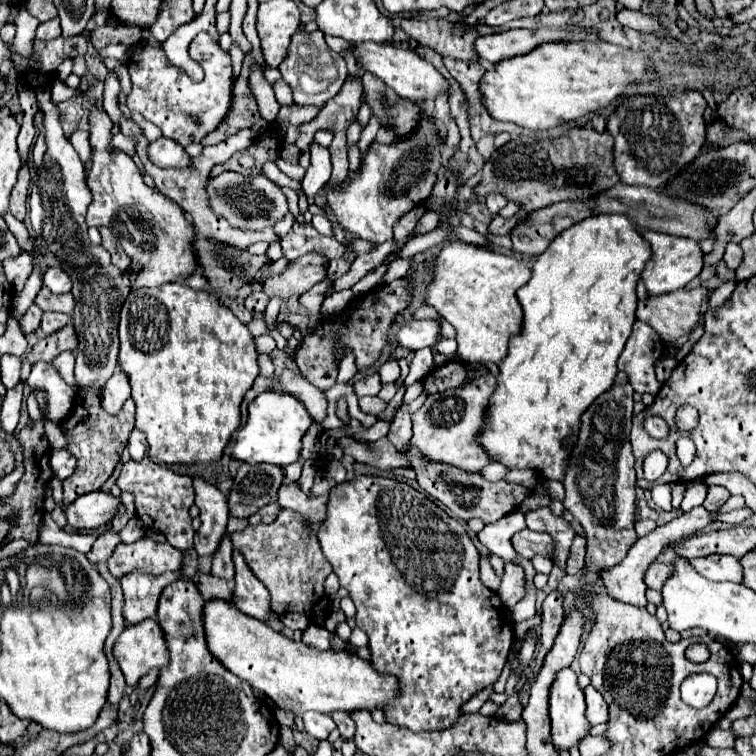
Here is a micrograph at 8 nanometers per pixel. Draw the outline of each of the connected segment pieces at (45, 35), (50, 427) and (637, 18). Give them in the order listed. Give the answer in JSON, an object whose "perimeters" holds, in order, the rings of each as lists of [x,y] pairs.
{"perimeters":[[[[52,18],[44,24],[40,24],[38,30],[36,30],[38,40],[52,40],[52,38],[58,38],[58,36],[60,36],[60,20],[58,18]]],[[[42,419],[44,424],[45,434],[50,442],[51,449],[65,449],[67,440],[62,432],[59,424],[50,422],[49,420]]],[[[622,10],[618,12],[618,22],[626,28],[632,28],[636,32],[642,32],[642,34],[652,34],[656,30],[660,30],[662,26],[652,18],[652,16],[646,16],[642,12],[634,12],[634,10]]]]}

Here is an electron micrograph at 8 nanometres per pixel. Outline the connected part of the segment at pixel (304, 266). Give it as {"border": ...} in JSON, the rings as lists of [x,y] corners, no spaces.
{"border":[[[310,252],[310,254],[290,262],[290,268],[284,274],[264,280],[262,290],[268,296],[280,296],[284,300],[294,294],[304,294],[314,284],[318,284],[326,278],[326,264],[328,264],[326,256]]]}

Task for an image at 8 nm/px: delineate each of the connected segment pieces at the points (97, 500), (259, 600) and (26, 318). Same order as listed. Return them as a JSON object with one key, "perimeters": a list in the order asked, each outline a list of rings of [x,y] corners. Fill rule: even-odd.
{"perimeters":[[[[88,492],[80,496],[74,504],[62,506],[72,528],[100,528],[118,514],[120,498],[114,498],[110,492]]],[[[234,552],[234,566],[236,566],[236,576],[234,576],[234,592],[232,592],[232,604],[242,610],[244,614],[268,622],[270,618],[270,594],[266,586],[248,570],[244,558]]],[[[30,306],[26,310],[26,314],[20,318],[20,330],[24,334],[32,334],[34,330],[38,330],[40,326],[40,316],[42,316],[42,310],[38,306]]]]}

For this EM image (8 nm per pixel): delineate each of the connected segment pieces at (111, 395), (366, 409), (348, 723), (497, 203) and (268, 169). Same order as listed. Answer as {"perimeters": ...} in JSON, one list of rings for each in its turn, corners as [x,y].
{"perimeters":[[[[122,370],[114,372],[112,378],[108,380],[106,386],[106,398],[102,398],[102,408],[110,414],[110,416],[118,416],[122,404],[130,398],[130,386],[128,386],[128,378]]],[[[364,396],[358,400],[358,404],[364,414],[380,414],[386,408],[386,402],[382,402],[378,396]]],[[[336,712],[336,714],[332,714],[332,720],[336,722],[336,728],[338,728],[342,738],[352,738],[352,734],[354,734],[354,722],[352,722],[352,718],[348,714]]],[[[492,192],[492,194],[486,196],[486,206],[488,206],[488,210],[490,210],[492,214],[498,214],[498,212],[506,206],[506,202],[508,202],[508,200],[506,200],[504,194],[494,194],[494,192]]],[[[268,161],[262,167],[263,174],[280,187],[290,187],[299,193],[301,185],[298,181],[285,175],[274,162]]]]}

